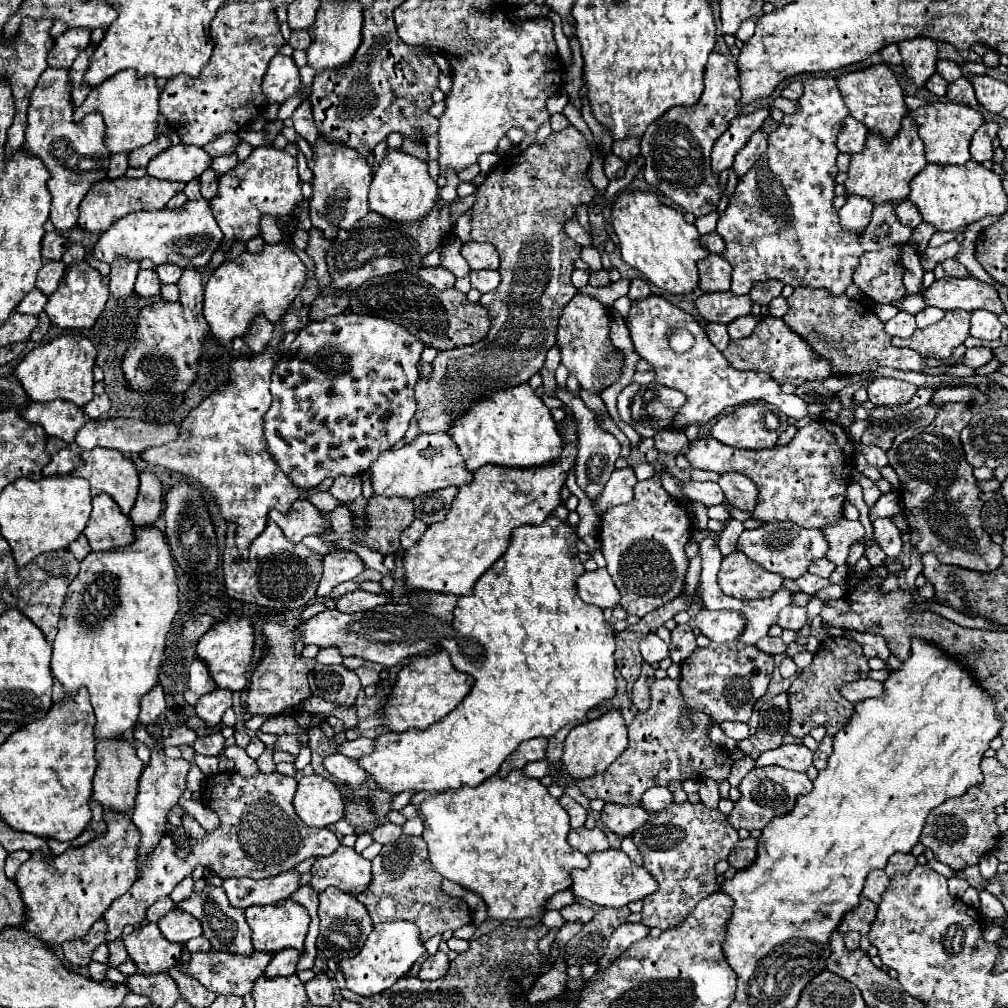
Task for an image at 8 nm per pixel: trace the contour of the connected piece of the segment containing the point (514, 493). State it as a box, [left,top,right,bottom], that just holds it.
[405,422,575,596]

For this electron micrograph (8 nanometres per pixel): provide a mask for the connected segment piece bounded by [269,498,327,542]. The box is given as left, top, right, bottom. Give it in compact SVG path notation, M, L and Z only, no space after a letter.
M299 498L287 512L271 510L269 520L281 528L289 542L301 542L309 534L319 534L325 528L327 516L315 510L307 498Z

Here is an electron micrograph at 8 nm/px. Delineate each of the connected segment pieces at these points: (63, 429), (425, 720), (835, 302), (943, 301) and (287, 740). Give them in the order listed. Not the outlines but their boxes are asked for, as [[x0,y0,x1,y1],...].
[[21,400,87,442],[381,650,473,732],[783,288,925,374],[923,276,1005,316],[275,732,309,756]]

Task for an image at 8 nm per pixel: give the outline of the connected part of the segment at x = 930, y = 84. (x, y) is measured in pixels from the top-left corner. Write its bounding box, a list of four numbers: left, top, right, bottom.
[925,74,947,96]

